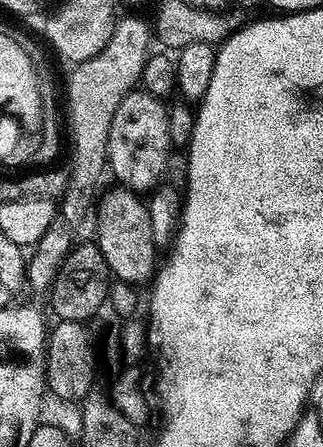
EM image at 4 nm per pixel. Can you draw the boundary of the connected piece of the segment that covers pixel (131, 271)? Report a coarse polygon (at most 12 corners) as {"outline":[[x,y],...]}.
{"outline":[[119,185],[100,201],[94,242],[119,282],[158,270],[148,204]]}

